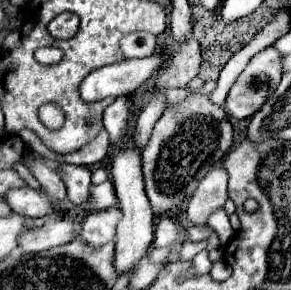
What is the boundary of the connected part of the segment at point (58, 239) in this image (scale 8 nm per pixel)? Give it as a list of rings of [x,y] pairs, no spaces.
[[[48,218],[42,228],[26,230],[20,236],[20,248],[24,252],[44,252],[54,246],[68,244],[80,234],[80,224],[66,218]]]

